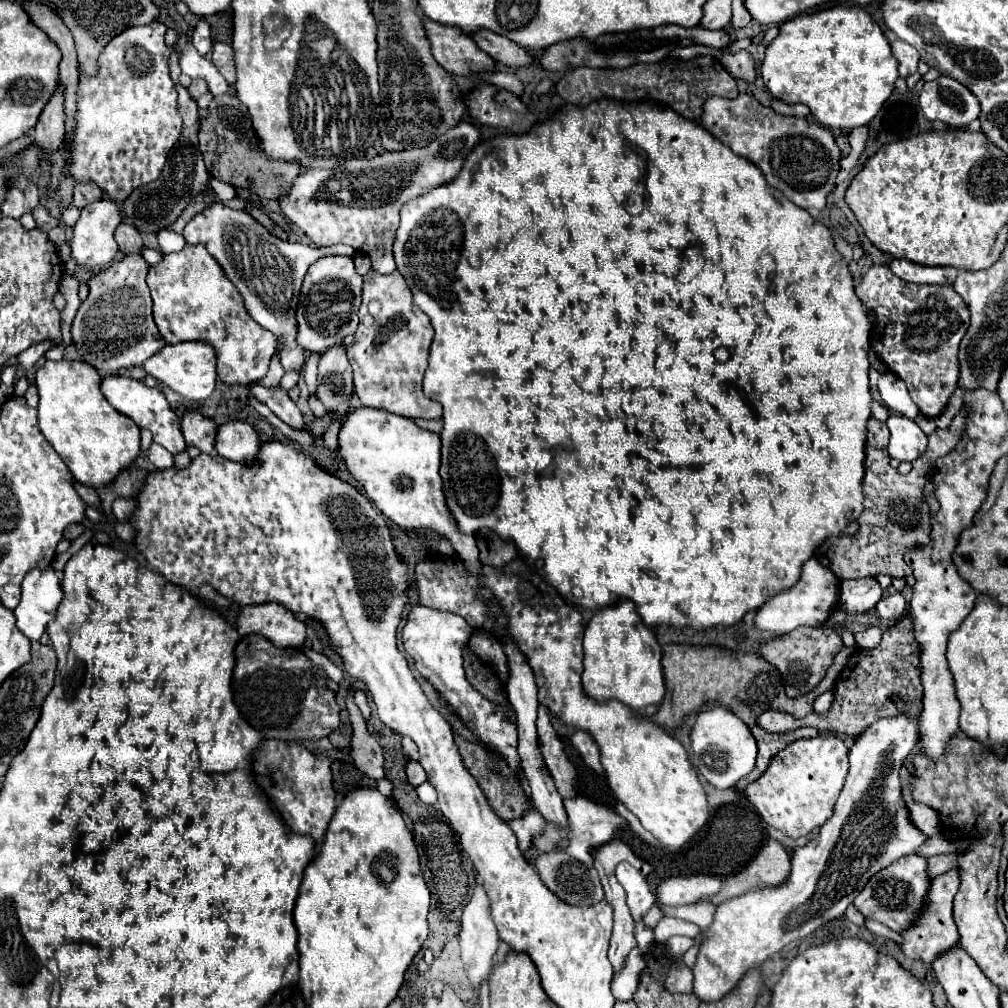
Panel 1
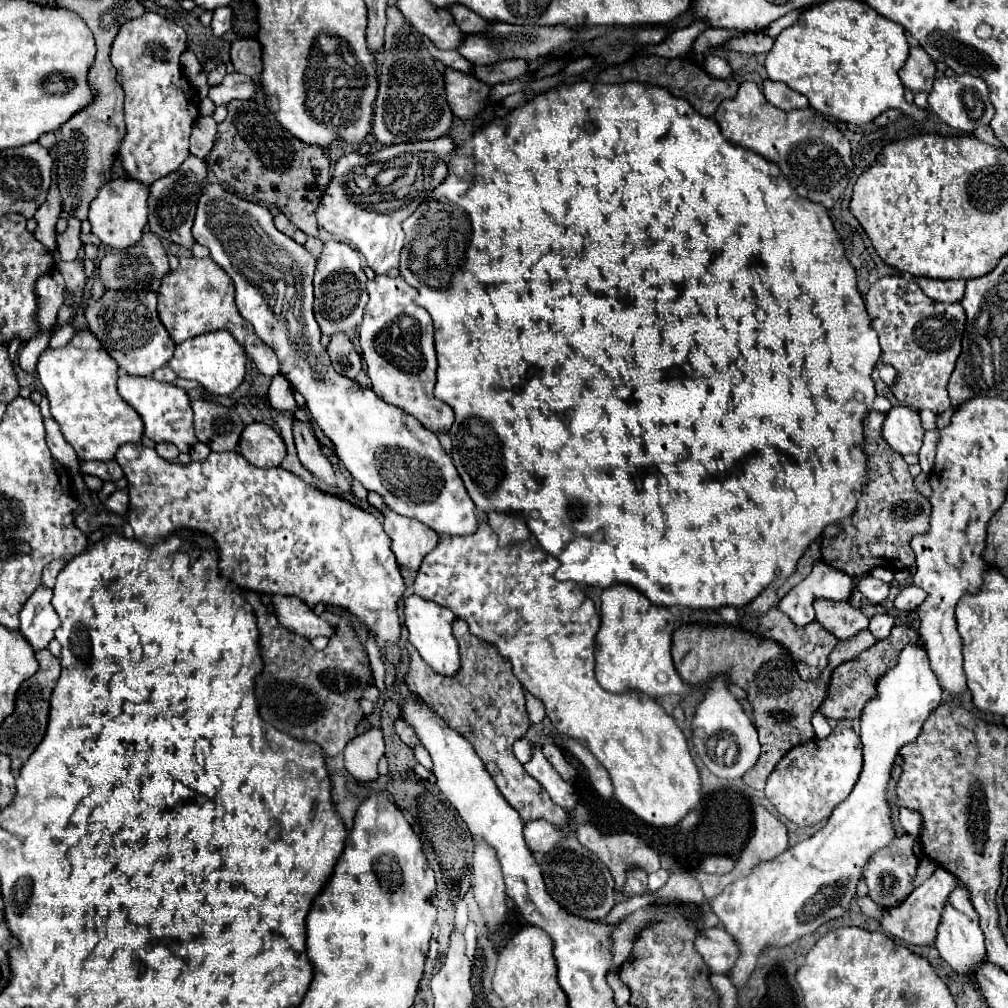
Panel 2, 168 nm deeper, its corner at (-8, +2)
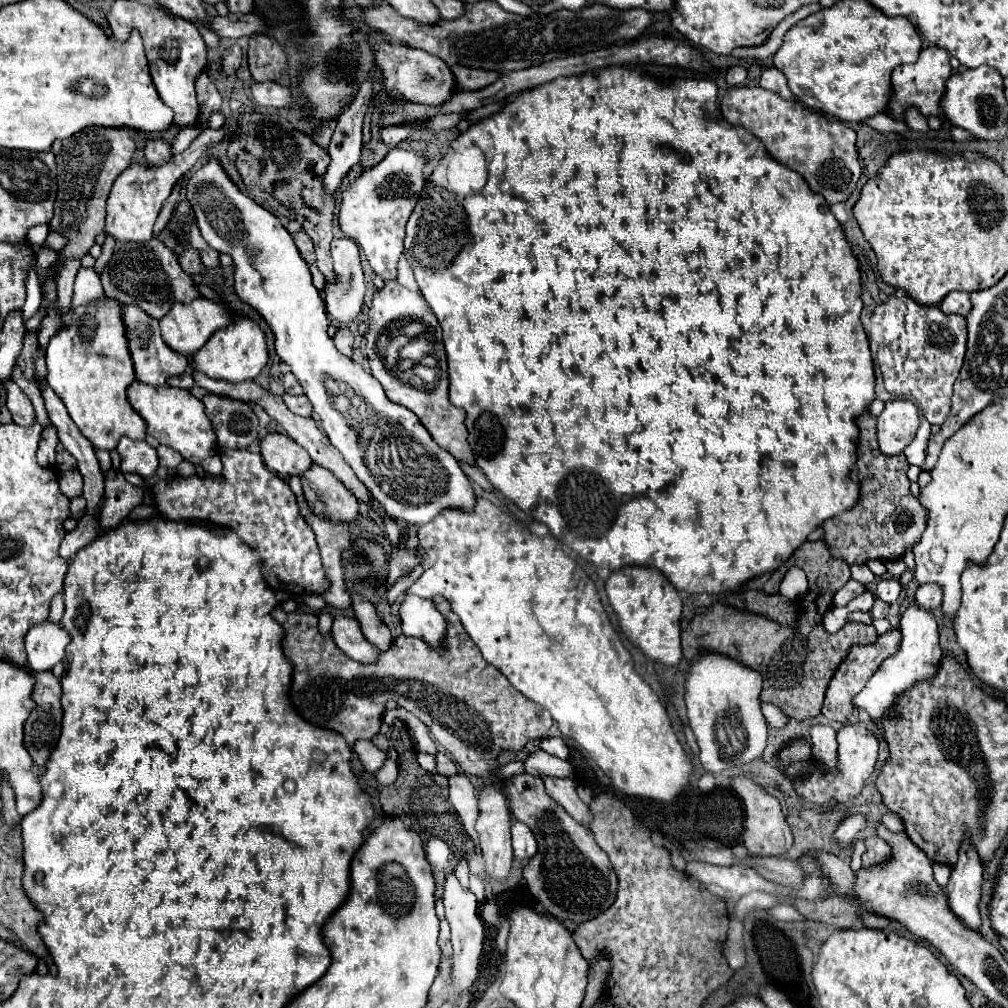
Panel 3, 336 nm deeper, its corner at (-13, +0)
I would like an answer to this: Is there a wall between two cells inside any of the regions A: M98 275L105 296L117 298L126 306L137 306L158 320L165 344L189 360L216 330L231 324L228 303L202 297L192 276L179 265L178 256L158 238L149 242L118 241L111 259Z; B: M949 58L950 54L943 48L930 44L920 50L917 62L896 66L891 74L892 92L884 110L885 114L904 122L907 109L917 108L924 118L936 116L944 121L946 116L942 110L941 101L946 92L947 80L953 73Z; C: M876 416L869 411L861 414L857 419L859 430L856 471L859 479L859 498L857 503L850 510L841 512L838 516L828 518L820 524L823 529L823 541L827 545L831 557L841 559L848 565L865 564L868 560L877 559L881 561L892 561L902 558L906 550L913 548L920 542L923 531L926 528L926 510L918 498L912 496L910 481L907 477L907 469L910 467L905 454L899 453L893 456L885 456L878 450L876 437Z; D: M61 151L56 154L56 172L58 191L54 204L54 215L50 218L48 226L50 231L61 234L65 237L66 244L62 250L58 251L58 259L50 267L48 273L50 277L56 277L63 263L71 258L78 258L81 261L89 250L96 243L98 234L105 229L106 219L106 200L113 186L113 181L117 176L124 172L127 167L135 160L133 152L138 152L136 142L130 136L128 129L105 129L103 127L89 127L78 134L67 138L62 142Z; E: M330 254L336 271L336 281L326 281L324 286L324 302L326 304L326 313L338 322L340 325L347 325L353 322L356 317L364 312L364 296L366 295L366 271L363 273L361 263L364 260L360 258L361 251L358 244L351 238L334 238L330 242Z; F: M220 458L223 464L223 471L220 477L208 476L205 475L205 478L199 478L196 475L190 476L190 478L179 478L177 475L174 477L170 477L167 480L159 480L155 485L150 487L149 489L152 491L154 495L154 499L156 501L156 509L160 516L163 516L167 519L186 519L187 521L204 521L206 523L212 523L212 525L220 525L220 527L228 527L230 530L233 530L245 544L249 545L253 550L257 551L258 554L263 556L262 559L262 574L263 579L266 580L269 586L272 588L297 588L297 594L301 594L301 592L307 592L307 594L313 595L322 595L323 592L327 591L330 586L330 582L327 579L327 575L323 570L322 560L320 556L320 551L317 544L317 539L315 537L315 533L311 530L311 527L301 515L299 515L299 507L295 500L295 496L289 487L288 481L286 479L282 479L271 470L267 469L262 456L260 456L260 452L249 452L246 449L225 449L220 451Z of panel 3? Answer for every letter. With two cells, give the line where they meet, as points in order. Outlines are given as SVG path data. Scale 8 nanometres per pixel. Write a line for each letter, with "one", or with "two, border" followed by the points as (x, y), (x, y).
A: two, border (201, 297), (190, 304), (175, 304), (159, 321)
B: one
C: one
D: one
E: one
F: one

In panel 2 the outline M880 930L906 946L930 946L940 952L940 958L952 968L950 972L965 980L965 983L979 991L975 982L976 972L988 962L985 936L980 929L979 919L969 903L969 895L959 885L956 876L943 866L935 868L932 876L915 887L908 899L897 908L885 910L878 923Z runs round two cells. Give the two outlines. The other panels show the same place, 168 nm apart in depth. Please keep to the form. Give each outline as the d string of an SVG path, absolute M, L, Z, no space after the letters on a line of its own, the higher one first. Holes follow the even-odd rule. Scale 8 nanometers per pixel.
M938 866L932 876L920 886L915 887L912 894L908 895L908 899L904 900L900 906L884 911L881 922L878 923L880 930L885 935L889 935L889 937L893 937L898 942L906 944L906 946L914 947L912 944L916 944L916 946L934 948L944 908L948 900L951 899L952 892L958 886L959 882L956 876L953 876L943 866Z
M959 885L948 900L936 935L934 950L938 948L940 958L952 968L950 972L965 980L965 983L979 991L979 985L975 982L976 972L988 962L985 936L980 929L979 919L973 911L972 903L969 903L969 895L963 886Z

